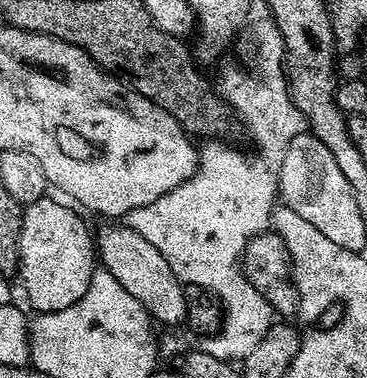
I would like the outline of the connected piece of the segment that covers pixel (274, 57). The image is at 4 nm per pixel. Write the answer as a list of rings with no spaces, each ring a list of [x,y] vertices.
[[[266,21],[254,33],[253,39],[257,42],[253,47],[253,67],[257,70],[257,79],[252,79],[241,71],[229,71],[222,77],[221,87],[219,83],[219,94],[233,108],[247,135],[249,131],[257,152],[254,155],[244,155],[241,151],[229,151],[230,144],[225,141],[202,142],[197,152],[197,172],[175,189],[163,193],[163,197],[159,197],[151,205],[143,205],[127,217],[128,227],[135,229],[139,237],[147,237],[147,241],[151,241],[155,249],[159,249],[182,284],[194,283],[216,293],[223,308],[223,326],[216,335],[204,340],[203,349],[211,353],[211,357],[230,361],[244,361],[251,349],[255,349],[255,345],[263,341],[267,329],[275,322],[273,306],[263,297],[263,293],[259,293],[259,289],[255,289],[255,285],[251,285],[251,281],[245,279],[239,264],[251,237],[270,230],[273,208],[279,199],[278,171],[283,165],[285,147],[307,127],[304,116],[289,95],[289,84],[283,70],[285,46],[276,23]]]

